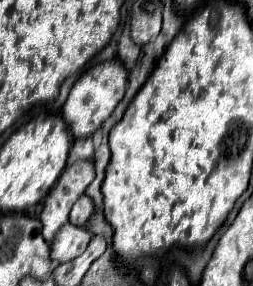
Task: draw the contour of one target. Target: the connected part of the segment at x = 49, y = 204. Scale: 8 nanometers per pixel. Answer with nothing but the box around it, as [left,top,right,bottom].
[39,160,95,244]

